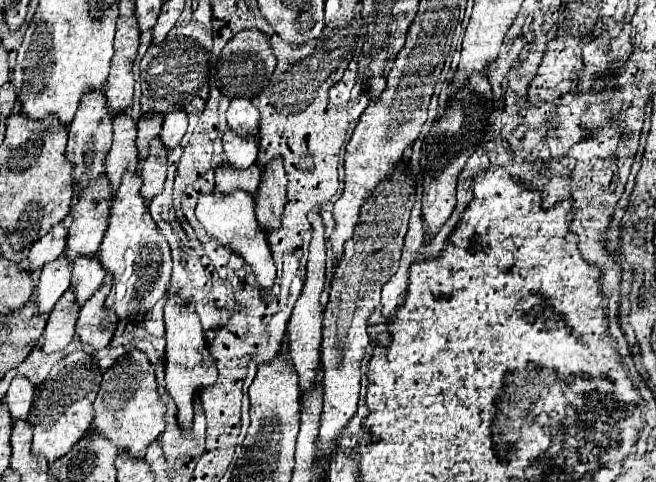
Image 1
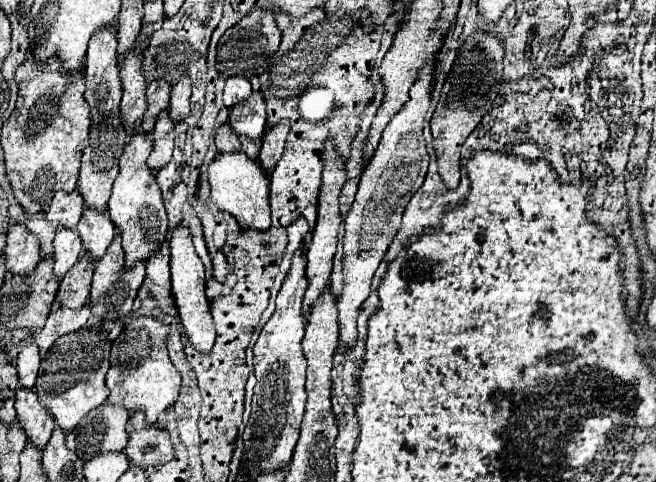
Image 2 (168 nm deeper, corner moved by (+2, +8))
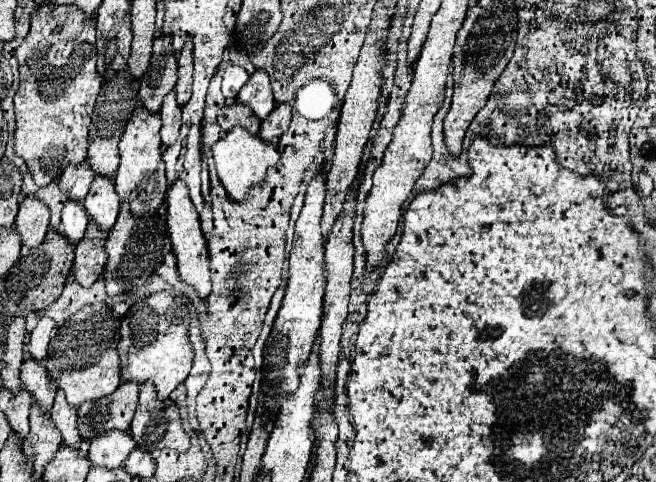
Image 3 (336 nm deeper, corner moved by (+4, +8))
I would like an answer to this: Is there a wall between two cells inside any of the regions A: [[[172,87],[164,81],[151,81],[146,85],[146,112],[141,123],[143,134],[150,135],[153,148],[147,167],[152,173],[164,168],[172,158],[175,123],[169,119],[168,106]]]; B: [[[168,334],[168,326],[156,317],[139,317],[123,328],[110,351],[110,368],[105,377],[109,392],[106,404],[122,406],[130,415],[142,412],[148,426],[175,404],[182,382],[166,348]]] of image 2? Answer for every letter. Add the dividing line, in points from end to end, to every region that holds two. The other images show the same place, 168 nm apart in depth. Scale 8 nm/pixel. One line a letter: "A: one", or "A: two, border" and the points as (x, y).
A: two, border (167, 109), (156, 117), (151, 135)
B: one

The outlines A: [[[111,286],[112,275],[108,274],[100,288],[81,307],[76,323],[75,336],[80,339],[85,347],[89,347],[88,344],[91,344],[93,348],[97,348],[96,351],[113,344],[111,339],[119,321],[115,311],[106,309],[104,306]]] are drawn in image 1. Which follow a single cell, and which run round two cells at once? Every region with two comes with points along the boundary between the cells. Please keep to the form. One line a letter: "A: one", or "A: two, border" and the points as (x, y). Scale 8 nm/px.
A: one

